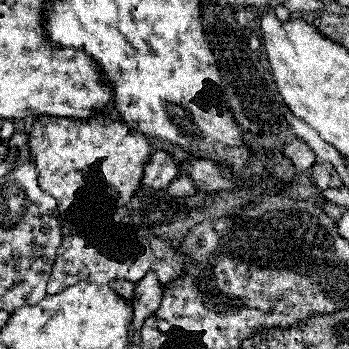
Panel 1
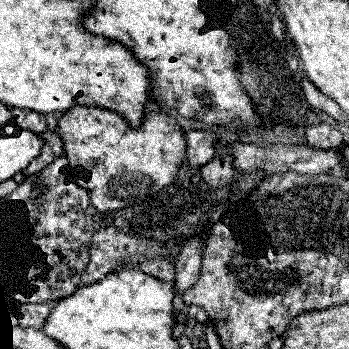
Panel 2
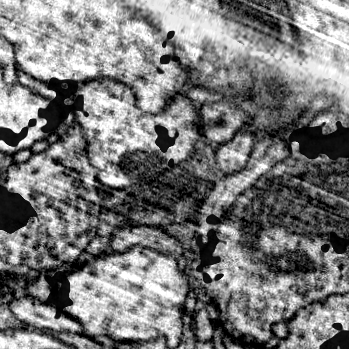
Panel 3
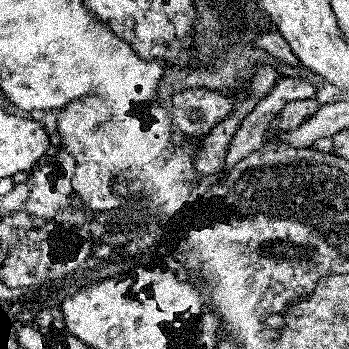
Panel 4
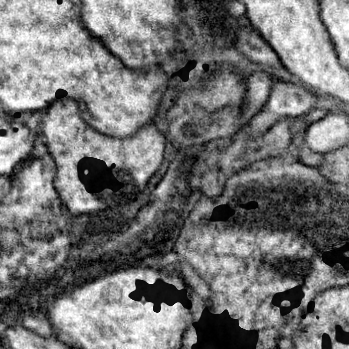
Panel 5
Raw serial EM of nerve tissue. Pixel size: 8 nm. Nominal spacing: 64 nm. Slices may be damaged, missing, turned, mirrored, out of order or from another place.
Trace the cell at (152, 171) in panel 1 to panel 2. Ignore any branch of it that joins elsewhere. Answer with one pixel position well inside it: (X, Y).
(202, 145)

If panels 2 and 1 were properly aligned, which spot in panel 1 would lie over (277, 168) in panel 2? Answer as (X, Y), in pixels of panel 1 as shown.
(246, 188)

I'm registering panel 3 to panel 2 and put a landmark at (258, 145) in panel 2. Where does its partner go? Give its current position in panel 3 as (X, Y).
(270, 128)

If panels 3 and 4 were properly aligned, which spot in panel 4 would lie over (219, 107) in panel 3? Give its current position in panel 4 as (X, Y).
(189, 102)

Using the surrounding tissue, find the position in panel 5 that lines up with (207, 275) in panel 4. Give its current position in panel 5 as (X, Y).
(186, 277)

